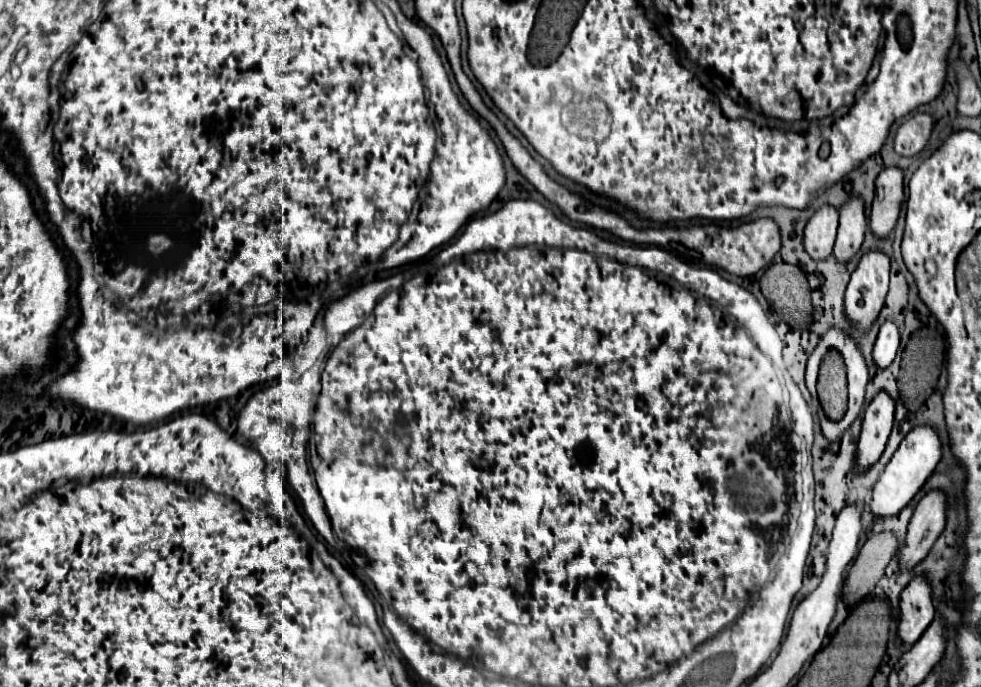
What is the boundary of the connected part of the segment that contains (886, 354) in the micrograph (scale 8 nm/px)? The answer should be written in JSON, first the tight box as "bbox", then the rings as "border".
{"bbox":[872,318,900,368],"border":[[[888,318],[880,326],[880,332],[878,332],[878,338],[876,338],[876,344],[874,344],[874,352],[872,352],[874,362],[880,368],[890,366],[896,352],[898,352],[898,346],[900,346],[900,328],[898,328],[896,320]]]}

